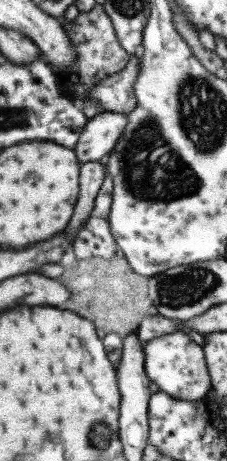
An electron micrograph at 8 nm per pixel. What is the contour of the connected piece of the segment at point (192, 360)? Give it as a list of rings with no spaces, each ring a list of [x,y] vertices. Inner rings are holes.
[[[175,331],[170,335],[156,337],[145,345],[144,351],[146,373],[160,391],[185,400],[200,400],[205,397],[211,386],[208,364],[205,362],[203,347],[194,343],[190,335]]]

